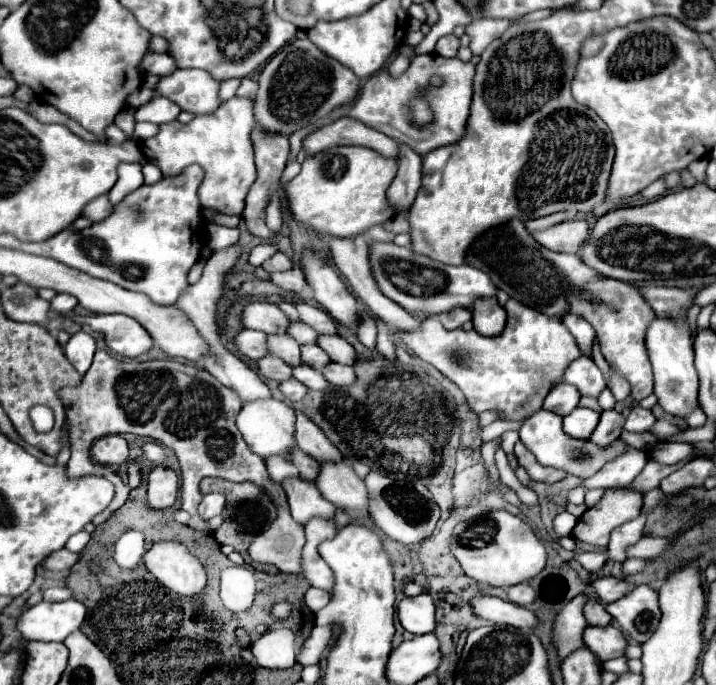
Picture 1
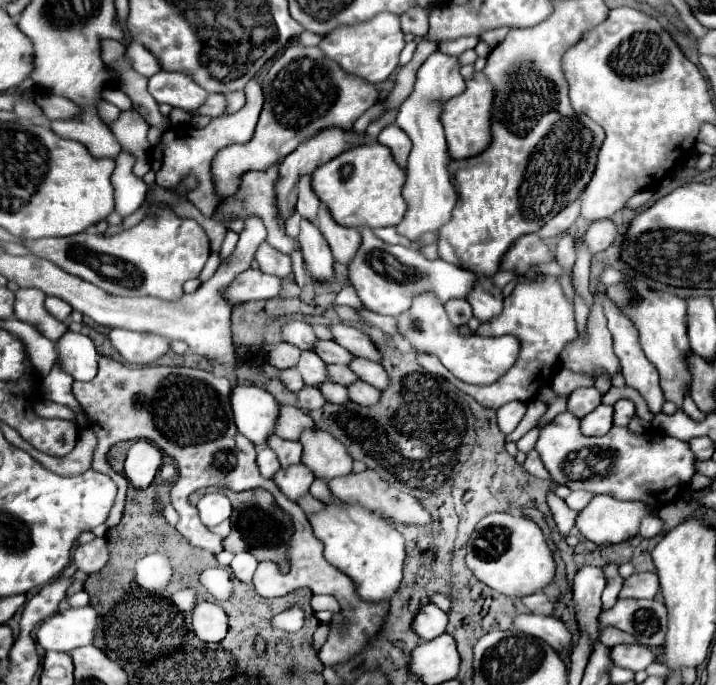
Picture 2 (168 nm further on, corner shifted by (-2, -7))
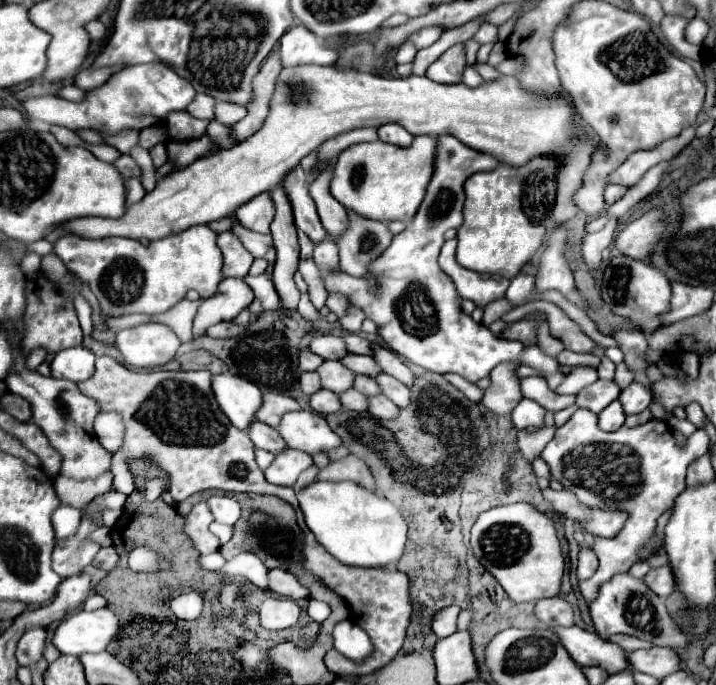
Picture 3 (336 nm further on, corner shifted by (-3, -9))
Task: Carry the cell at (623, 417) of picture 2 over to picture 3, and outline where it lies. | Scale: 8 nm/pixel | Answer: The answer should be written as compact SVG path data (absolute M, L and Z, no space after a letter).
M631 383L627 389L621 391L619 401L623 403L623 411L627 415L641 413L651 403L651 389L645 385L639 385L639 383Z

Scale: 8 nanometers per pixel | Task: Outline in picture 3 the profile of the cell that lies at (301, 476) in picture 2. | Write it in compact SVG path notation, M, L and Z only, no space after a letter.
M285 449L283 453L277 453L273 463L263 471L265 479L273 485L285 485L293 487L299 473L313 465L313 459L309 453L303 453L299 449Z

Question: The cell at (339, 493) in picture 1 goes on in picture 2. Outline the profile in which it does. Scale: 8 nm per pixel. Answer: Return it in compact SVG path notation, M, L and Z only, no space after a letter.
M322 429L304 431L300 443L304 449L304 465L312 469L316 479L330 483L334 477L346 477L352 473L352 457L330 433Z

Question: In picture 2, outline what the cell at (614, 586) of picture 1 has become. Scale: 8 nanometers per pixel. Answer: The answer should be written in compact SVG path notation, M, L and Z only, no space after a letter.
M634 573L630 575L622 589L620 589L620 599L654 599L658 593L658 577L656 573Z

